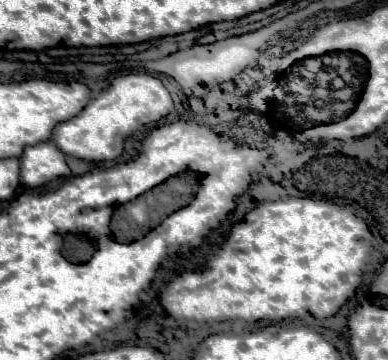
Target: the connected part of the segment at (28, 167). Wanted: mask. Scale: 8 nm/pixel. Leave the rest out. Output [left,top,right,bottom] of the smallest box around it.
[21,142,69,188]

